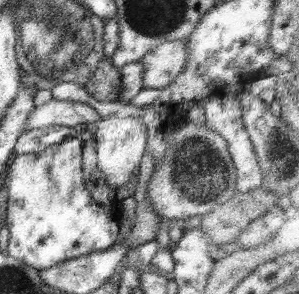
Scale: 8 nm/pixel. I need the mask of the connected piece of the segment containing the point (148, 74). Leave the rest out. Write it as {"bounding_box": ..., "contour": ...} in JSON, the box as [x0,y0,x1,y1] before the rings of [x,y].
{"bounding_box":[141,40,187,89],"contour":[[[183,40],[164,42],[149,51],[141,61],[144,69],[142,72],[142,88],[162,89],[172,84],[181,75],[187,65],[187,45]]]}

